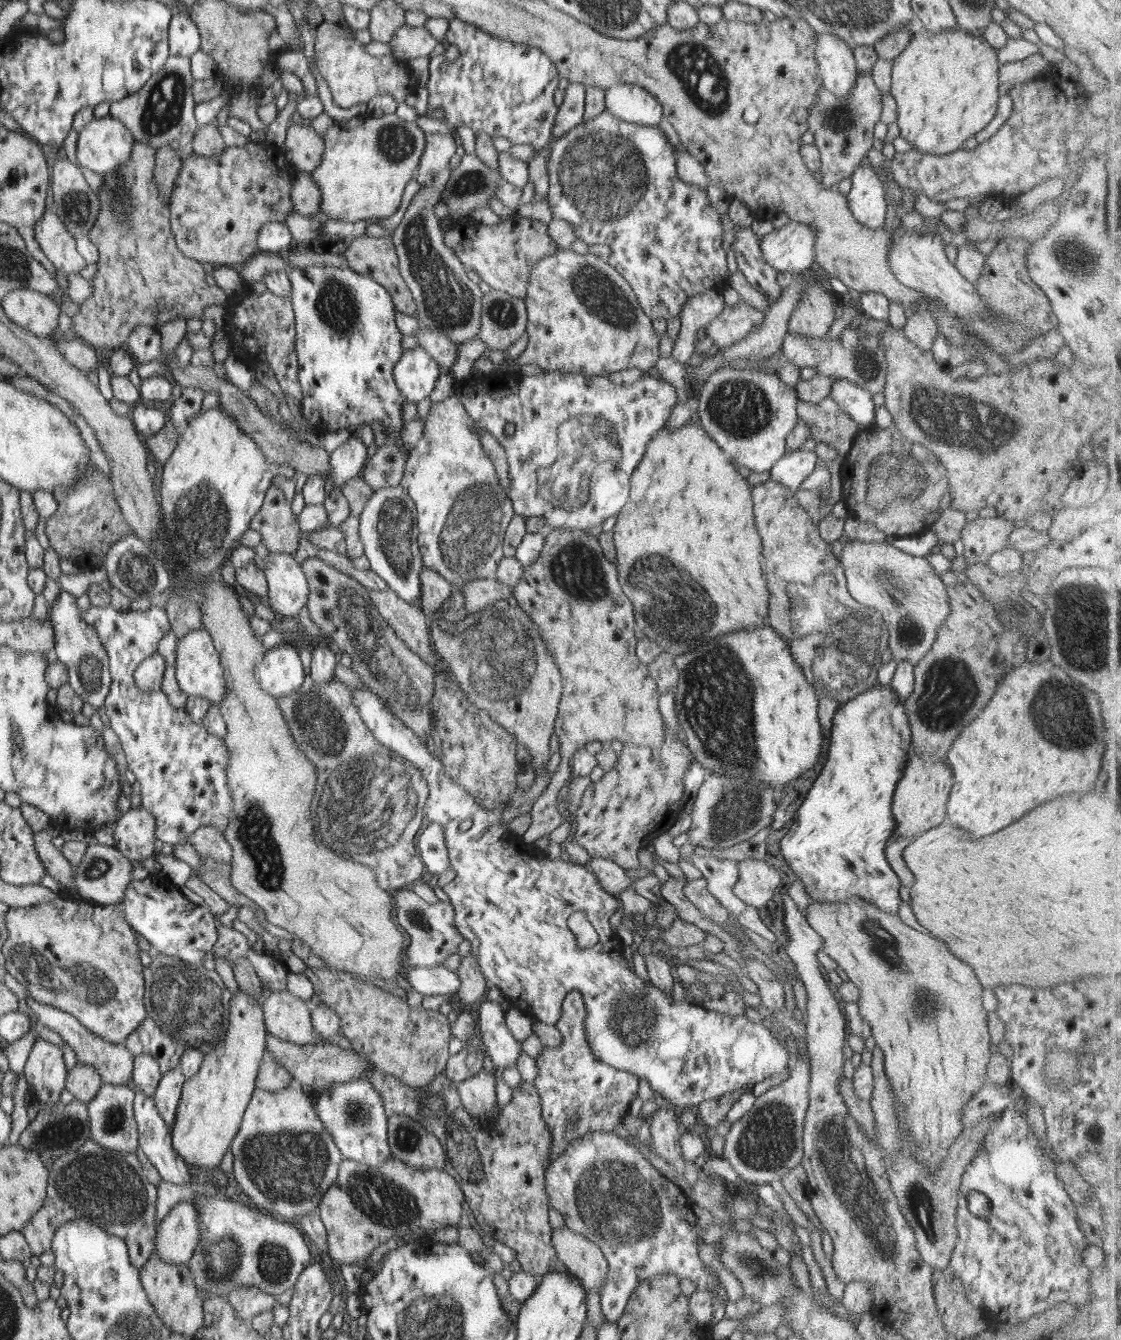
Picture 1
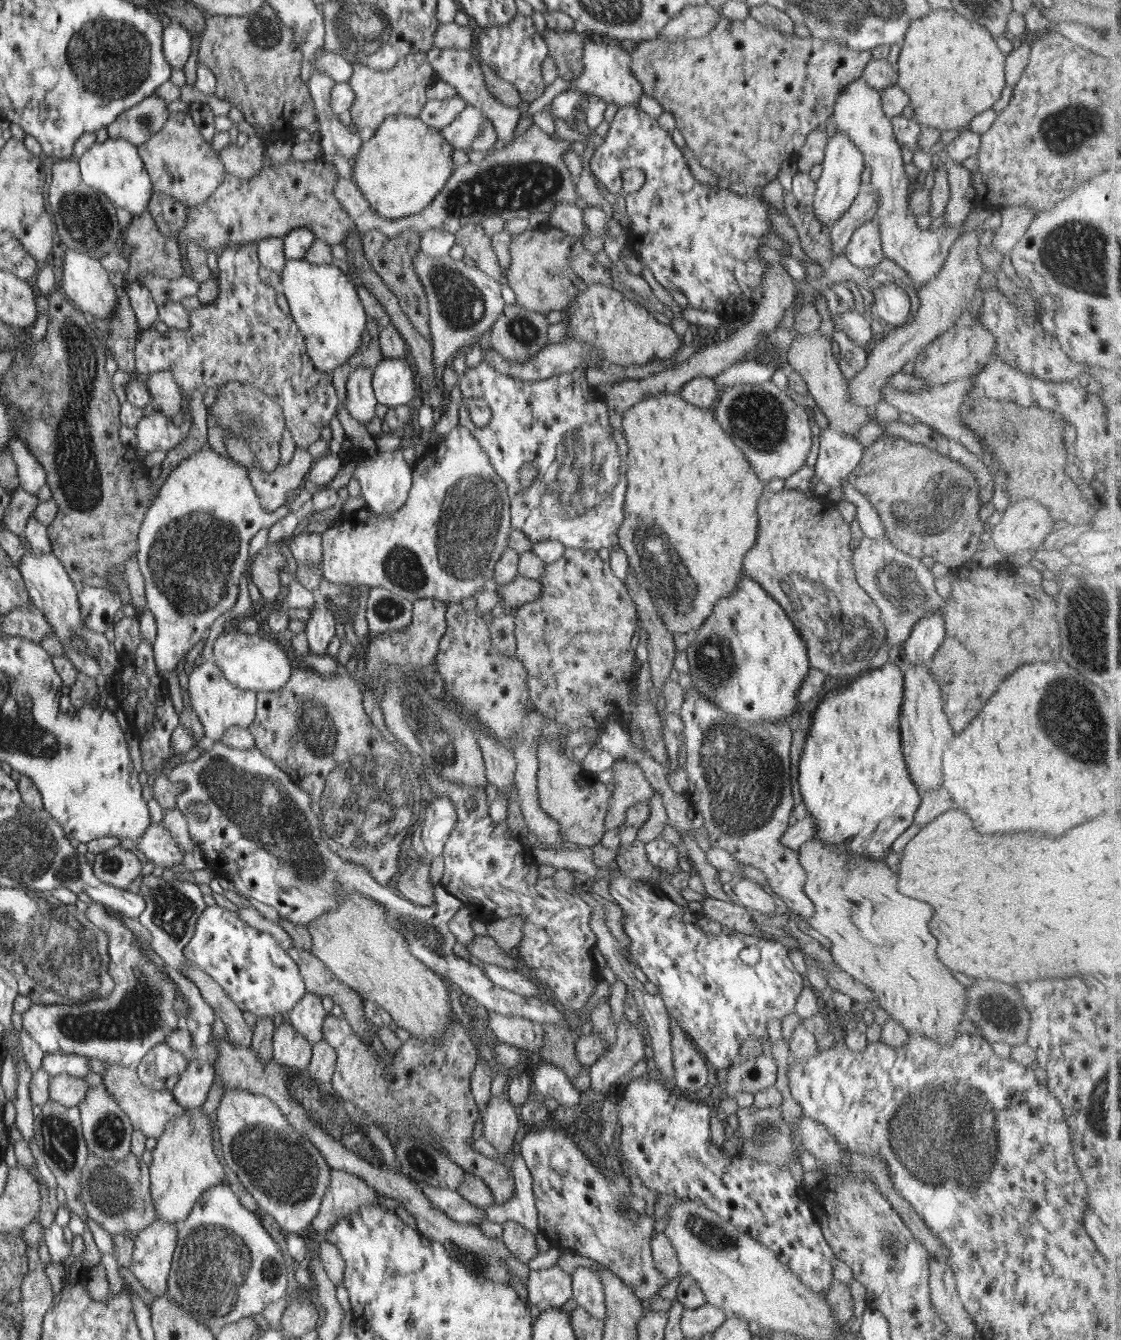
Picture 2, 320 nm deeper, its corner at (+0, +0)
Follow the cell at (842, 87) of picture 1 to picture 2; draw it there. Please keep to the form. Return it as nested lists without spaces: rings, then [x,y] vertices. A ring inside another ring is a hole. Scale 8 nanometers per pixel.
[[[863,79],[846,85],[837,98],[830,119],[835,122],[838,132],[844,132],[850,142],[856,144],[856,148],[863,154],[865,166],[872,170],[871,181],[879,194],[875,221],[879,224],[883,253],[906,270],[910,284],[898,283],[915,298],[918,291],[916,287],[924,286],[940,270],[959,227],[944,225],[937,230],[921,230],[916,225],[916,216],[908,208],[909,194],[916,182],[910,181],[904,171],[901,146],[894,135],[891,118],[884,112],[879,91]]]

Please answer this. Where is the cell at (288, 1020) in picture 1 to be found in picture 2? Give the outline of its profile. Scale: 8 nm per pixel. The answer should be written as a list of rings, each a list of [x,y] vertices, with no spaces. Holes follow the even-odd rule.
[[[281,1024],[273,1035],[273,1058],[278,1064],[300,1073],[311,1061],[313,1046],[292,1024]]]

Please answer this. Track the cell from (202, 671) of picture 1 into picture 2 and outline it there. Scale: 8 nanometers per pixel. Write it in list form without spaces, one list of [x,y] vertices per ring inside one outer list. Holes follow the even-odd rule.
[[[212,659],[204,660],[190,673],[188,690],[191,707],[202,723],[208,743],[219,742],[231,726],[248,729],[254,723],[257,712],[256,693],[232,684]]]

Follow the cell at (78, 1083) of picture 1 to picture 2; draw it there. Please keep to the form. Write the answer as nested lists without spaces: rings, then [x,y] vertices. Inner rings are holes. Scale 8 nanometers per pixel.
[[[66,1073],[51,1077],[49,1087],[49,1100],[66,1107],[79,1107],[88,1095],[86,1079]]]

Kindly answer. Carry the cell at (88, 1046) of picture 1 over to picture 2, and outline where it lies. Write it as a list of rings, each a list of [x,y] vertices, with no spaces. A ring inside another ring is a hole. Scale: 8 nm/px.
[[[115,1062],[105,1063],[106,1072],[103,1076],[105,1089],[113,1094],[117,1104],[132,1117],[134,1128],[141,1130],[147,1137],[160,1138],[167,1130],[167,1124],[175,1116],[180,1116],[185,1112],[171,1092],[154,1091],[146,1086],[137,1075],[137,1067],[120,1066]]]

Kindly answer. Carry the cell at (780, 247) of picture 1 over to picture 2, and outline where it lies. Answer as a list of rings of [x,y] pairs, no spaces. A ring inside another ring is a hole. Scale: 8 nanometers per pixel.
[[[836,132],[826,144],[823,158],[822,173],[818,181],[813,200],[813,211],[817,219],[824,225],[831,227],[850,208],[860,188],[860,176],[865,168],[862,152],[844,132]]]

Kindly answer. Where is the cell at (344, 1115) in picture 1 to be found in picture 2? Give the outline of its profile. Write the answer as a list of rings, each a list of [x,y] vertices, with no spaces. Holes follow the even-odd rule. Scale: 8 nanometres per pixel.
[[[411,1178],[411,1183],[422,1189],[435,1207],[444,1211],[448,1217],[456,1222],[480,1225],[486,1219],[484,1209],[468,1202],[458,1191],[430,1186],[424,1182],[415,1180],[415,1178]]]

